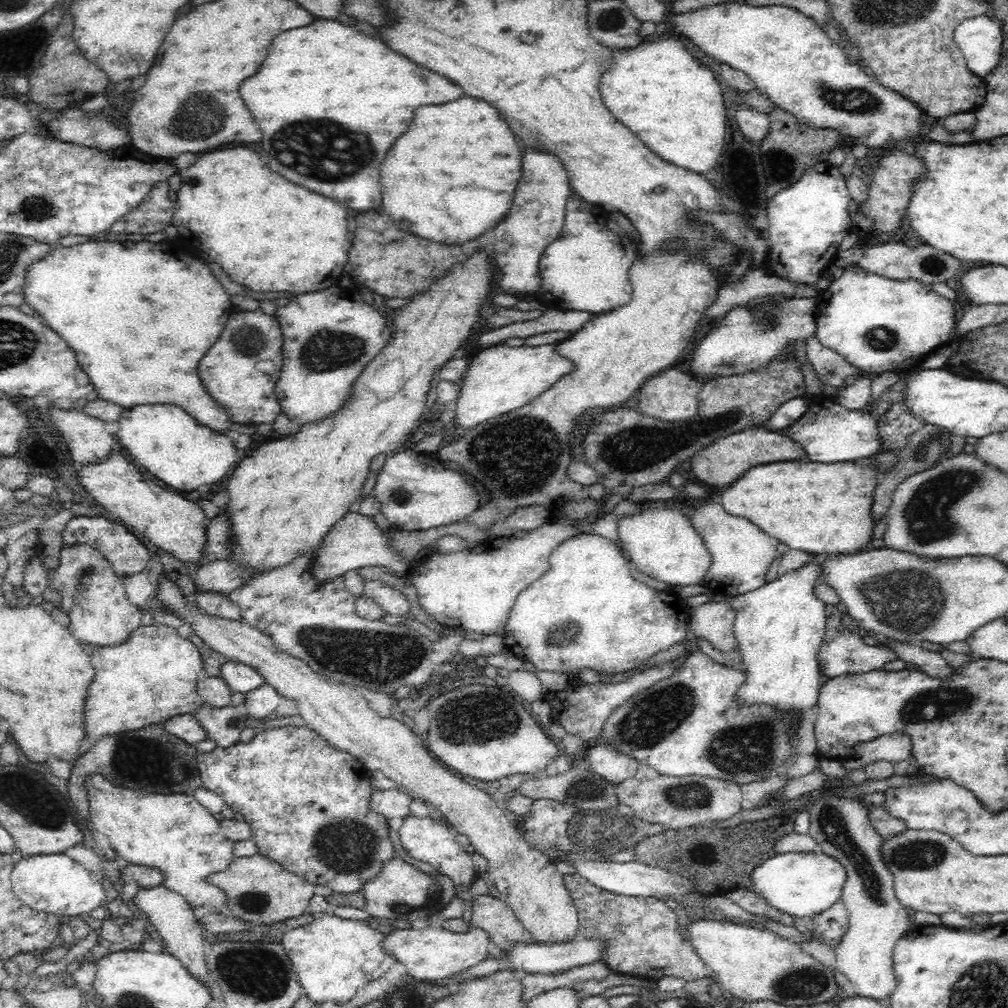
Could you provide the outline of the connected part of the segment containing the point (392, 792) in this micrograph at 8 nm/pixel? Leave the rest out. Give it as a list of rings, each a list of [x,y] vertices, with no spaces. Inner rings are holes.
[[[373,788],[370,794],[370,810],[376,814],[384,816],[384,818],[404,818],[411,814],[409,806],[411,806],[412,798],[406,794],[400,793],[395,789],[380,790]]]

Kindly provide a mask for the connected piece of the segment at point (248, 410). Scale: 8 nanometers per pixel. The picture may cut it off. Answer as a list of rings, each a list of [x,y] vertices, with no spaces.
[[[260,307],[255,310],[238,310],[235,308],[229,316],[226,330],[222,332],[220,340],[200,360],[198,375],[206,390],[208,390],[208,394],[223,407],[224,412],[231,417],[234,423],[250,425],[273,423],[276,418],[283,414],[275,393],[275,384],[278,382],[279,375],[282,374],[283,365],[283,332],[281,326],[274,314],[264,313]]]

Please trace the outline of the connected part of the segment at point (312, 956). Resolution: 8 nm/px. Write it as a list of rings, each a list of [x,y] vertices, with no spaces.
[[[322,913],[314,916],[310,923],[284,932],[278,945],[290,958],[302,991],[321,1006],[328,1000],[335,1000],[338,1004],[348,1002],[357,989],[390,970],[396,958],[381,947],[385,936],[362,920]]]

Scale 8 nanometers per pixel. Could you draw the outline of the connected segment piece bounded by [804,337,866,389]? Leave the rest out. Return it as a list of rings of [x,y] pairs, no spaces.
[[[816,337],[809,338],[804,345],[806,363],[810,363],[815,377],[818,377],[818,380],[825,385],[840,389],[846,382],[846,378],[856,374],[866,375],[866,371],[852,366],[841,354],[822,346]]]

